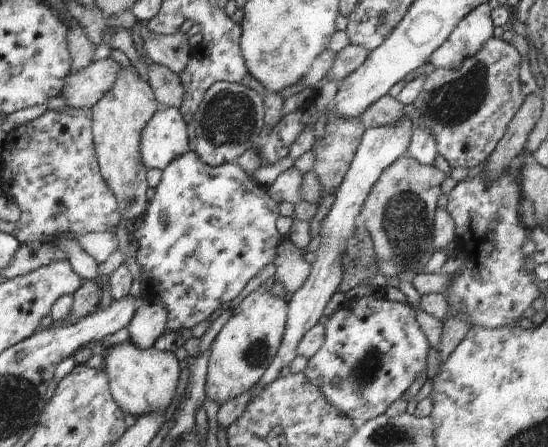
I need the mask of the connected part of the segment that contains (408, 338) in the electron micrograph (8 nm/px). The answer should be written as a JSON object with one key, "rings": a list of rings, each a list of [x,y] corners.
{"rings":[[[381,292],[362,298],[344,300],[342,307],[323,325],[325,340],[322,347],[308,360],[303,374],[326,396],[328,403],[335,405],[346,417],[360,427],[368,420],[384,414],[388,406],[420,377],[427,369],[430,349],[426,335],[420,329],[415,311],[408,303],[387,299]]]}

